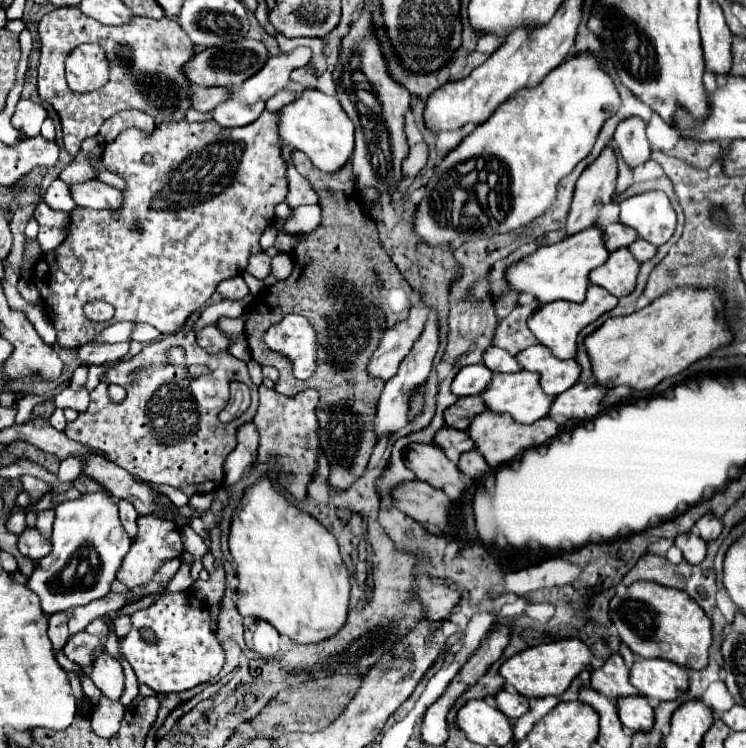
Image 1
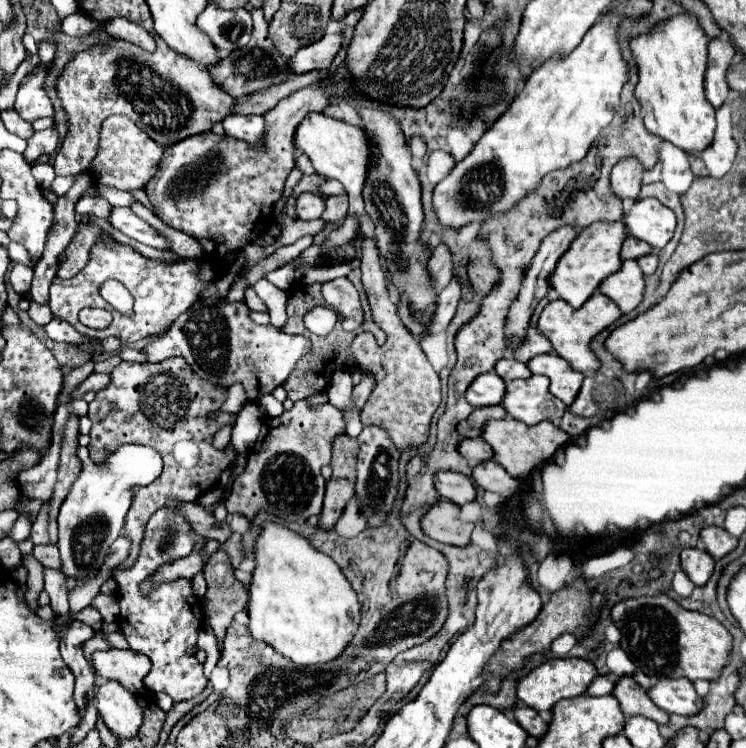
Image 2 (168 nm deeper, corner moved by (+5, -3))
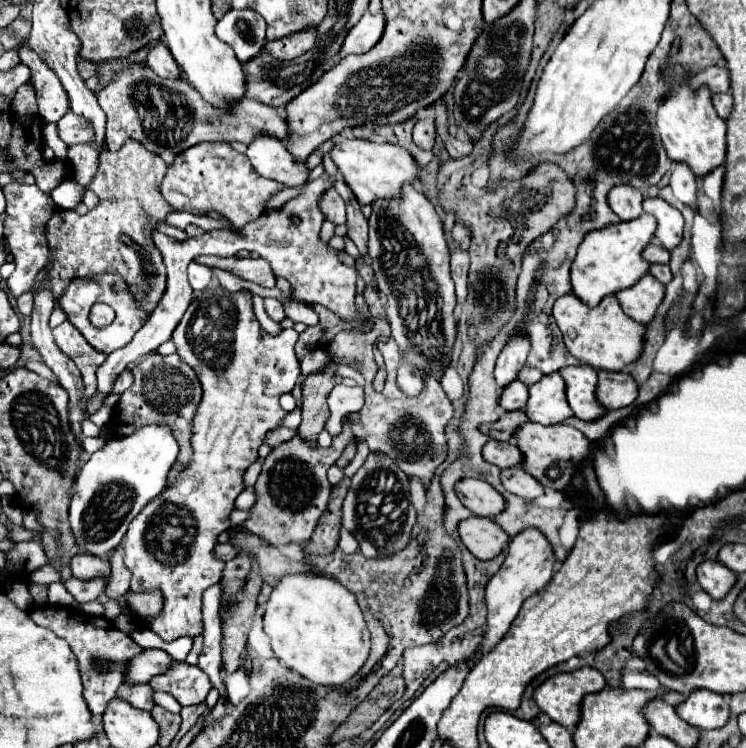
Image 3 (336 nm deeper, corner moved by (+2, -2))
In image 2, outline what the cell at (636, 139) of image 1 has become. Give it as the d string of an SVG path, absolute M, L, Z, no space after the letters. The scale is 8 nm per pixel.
M629 156L627 160L619 160L619 164L615 164L615 168L611 170L611 188L621 200L635 200L641 190L641 178L643 166L639 164L639 160L635 160L635 156Z

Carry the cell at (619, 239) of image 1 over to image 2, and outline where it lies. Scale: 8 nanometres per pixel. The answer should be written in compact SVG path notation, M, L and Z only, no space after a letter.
M631 236L627 240L623 240L623 248L621 248L623 260L627 260L627 258L637 260L637 258L649 254L649 252L653 252L653 248L643 240L637 240L637 238L631 238Z

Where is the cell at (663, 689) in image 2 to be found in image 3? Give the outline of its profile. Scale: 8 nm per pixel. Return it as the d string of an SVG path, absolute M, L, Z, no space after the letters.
M708 689L692 691L688 699L676 707L676 711L692 727L700 727L706 731L724 727L730 717L726 697Z

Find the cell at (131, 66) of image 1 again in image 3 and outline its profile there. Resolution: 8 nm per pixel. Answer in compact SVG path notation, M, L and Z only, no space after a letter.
M150 67L138 69L138 75L116 75L114 81L98 91L98 103L108 115L106 143L110 151L118 151L118 147L122 147L126 139L134 139L142 143L148 151L160 155L166 165L172 165L178 153L204 141L238 141L250 145L250 141L256 139L256 133L270 135L280 141L288 139L286 115L278 109L252 99L242 99L228 111L216 111L216 107L206 103L202 95L198 95L198 91L190 87L188 81L160 79Z

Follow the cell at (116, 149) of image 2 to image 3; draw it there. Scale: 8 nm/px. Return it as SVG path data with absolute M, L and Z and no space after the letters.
M126 141L116 153L100 153L98 171L94 181L90 181L90 189L100 201L84 217L78 213L70 215L70 211L56 211L56 215L50 217L46 227L50 257L48 265L38 273L32 291L38 291L42 281L50 279L52 295L58 303L72 279L118 273L134 295L138 307L152 313L166 291L166 267L152 241L152 233L158 223L166 221L168 213L174 211L160 193L164 175L166 163L158 155L146 151L140 143Z

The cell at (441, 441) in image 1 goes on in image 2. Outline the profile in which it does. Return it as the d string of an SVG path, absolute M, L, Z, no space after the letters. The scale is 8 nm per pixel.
M465 438L457 444L459 452L463 458L467 460L473 460L473 462L483 462L483 460L489 460L491 458L491 446L485 444L481 438L479 440L473 440L473 438Z

